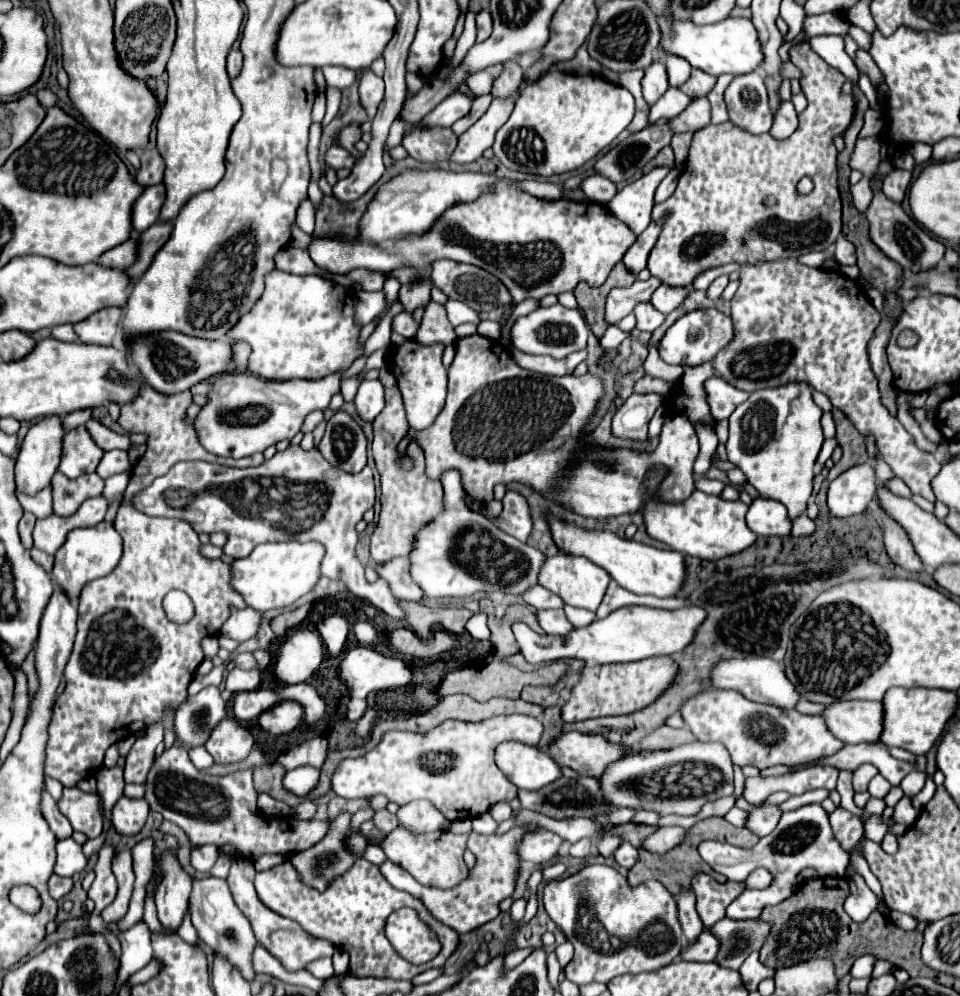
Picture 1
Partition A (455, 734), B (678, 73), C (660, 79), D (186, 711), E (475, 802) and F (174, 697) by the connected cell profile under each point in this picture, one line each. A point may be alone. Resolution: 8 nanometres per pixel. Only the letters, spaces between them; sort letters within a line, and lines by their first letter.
A E
B
C
D
F

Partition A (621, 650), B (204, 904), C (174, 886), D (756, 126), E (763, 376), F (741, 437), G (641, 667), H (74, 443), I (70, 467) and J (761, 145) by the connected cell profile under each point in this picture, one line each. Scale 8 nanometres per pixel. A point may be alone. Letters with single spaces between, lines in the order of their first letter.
A
B
C
D
E
F
G
H I
J

